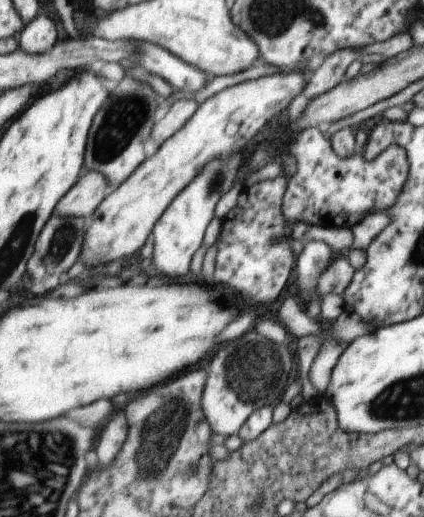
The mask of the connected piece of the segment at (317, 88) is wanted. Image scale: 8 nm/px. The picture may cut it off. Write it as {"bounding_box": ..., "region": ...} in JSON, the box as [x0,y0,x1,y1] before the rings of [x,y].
{"bounding_box":[303,48,360,102],"region":[[[360,48],[339,49],[327,59],[319,62],[320,66],[309,74],[303,94],[310,102],[315,97],[331,91],[337,87],[345,78],[347,68],[357,59]]]}

